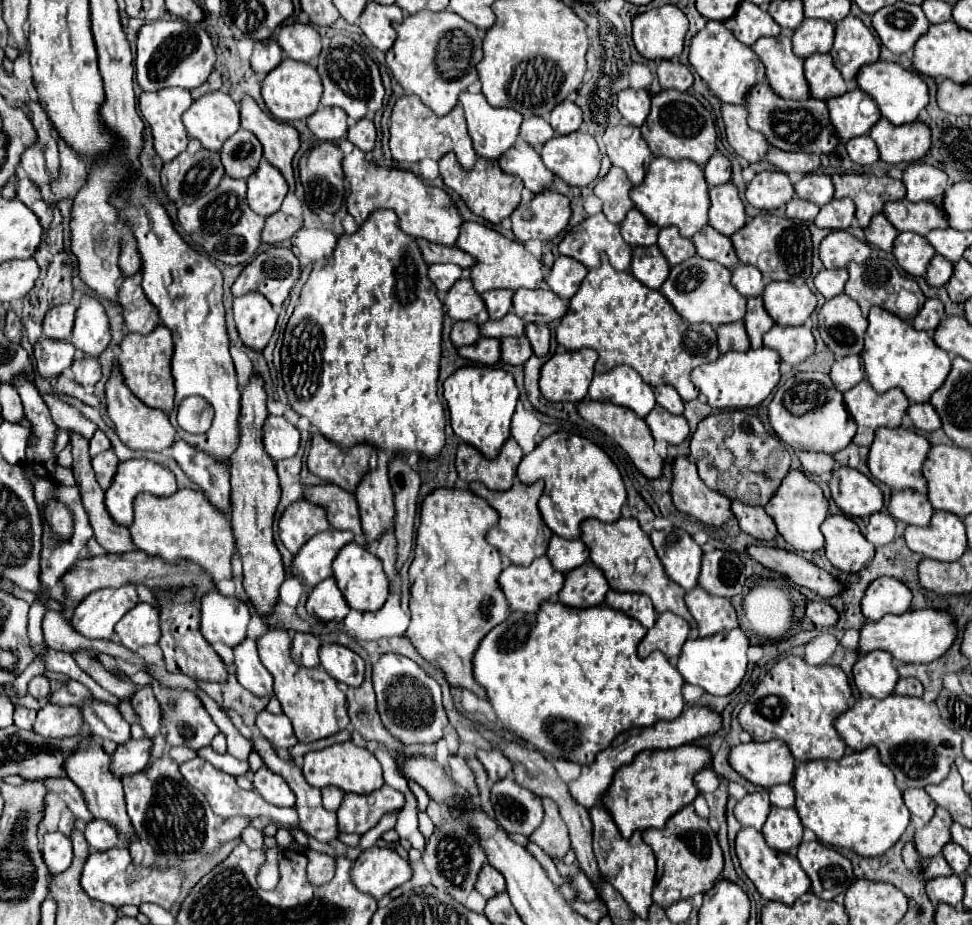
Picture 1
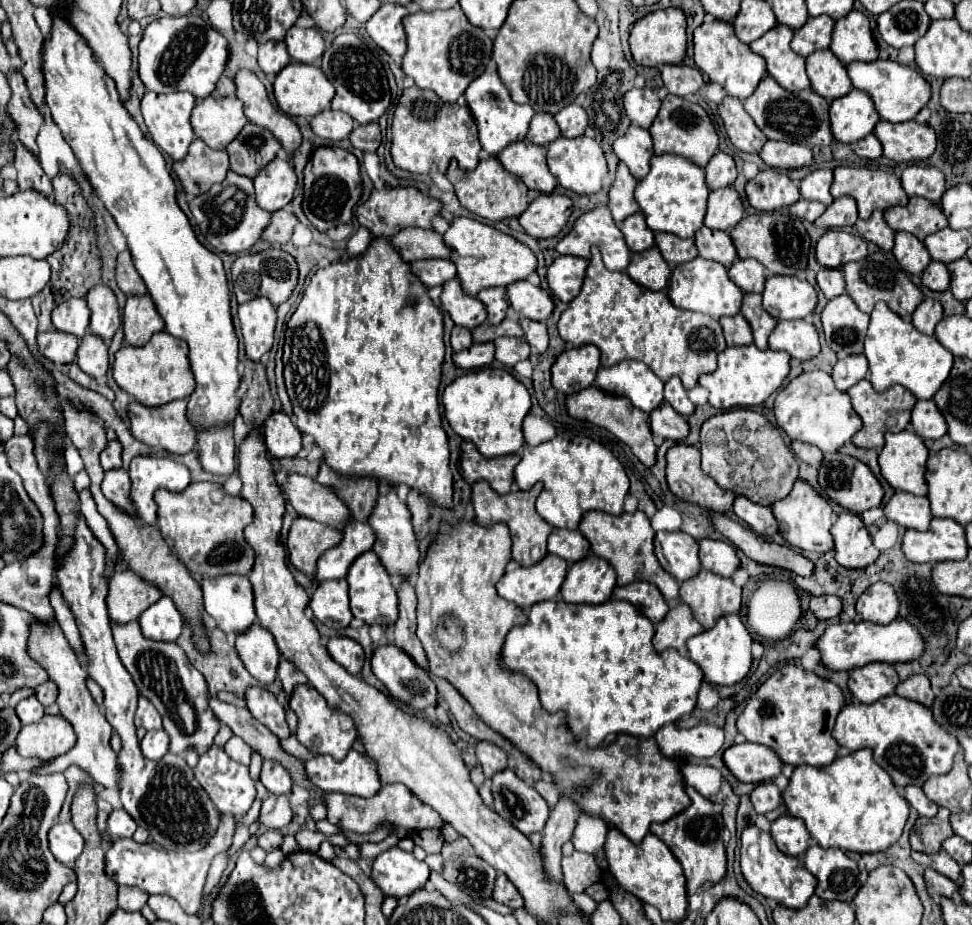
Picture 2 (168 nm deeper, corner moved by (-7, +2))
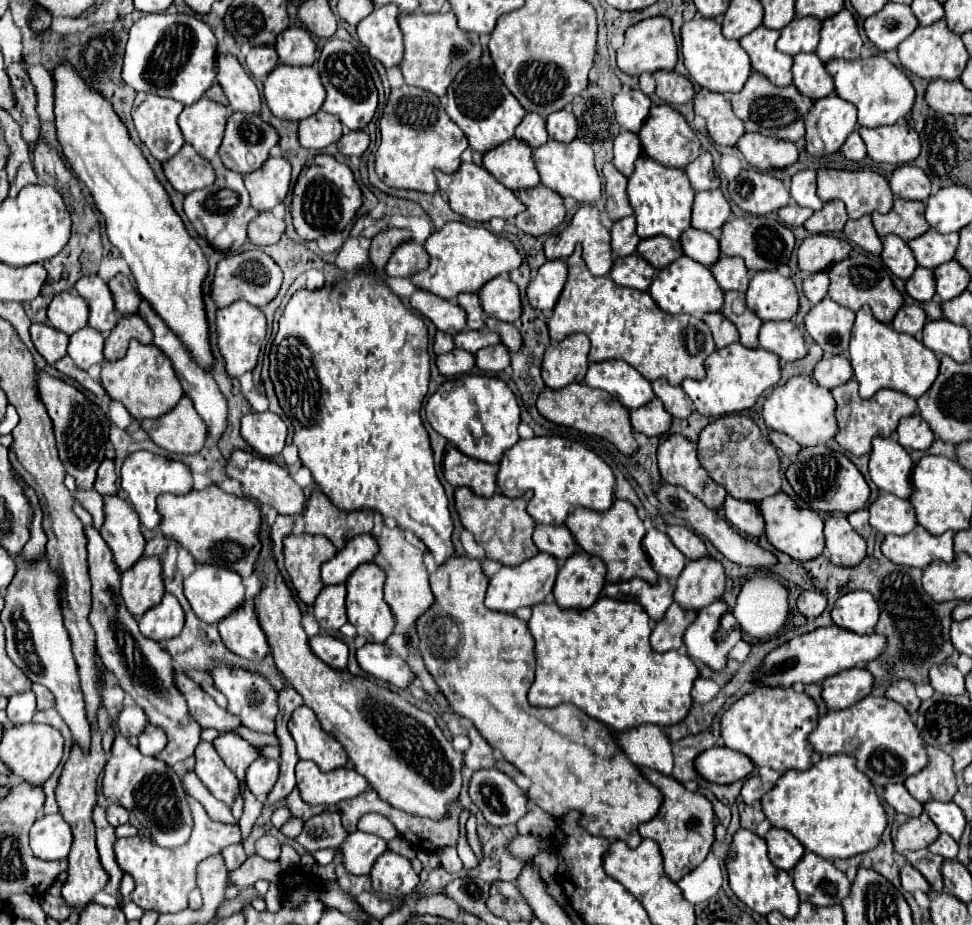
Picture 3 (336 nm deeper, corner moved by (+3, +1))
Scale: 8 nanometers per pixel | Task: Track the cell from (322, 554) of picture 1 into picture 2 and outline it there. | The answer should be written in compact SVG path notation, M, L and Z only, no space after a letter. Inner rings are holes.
M349 522L343 530L343 542L337 548L327 550L317 562L317 580L345 578L353 560L369 552L375 544L375 532L369 524Z

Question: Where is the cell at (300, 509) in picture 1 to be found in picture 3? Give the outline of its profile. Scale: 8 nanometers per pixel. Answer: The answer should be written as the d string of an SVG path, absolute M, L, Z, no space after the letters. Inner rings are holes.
M309 533L287 535L283 545L285 569L299 599L307 605L313 605L317 591L321 591L323 587L319 567L321 563L325 563L325 559L331 559L337 553L337 549L333 547L333 543L329 543L329 539Z

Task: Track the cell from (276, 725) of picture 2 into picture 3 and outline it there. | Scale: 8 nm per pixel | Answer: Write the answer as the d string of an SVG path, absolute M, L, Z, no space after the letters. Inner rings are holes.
M215 667L213 669L215 687L227 697L229 711L241 719L241 723L259 733L275 733L275 717L277 717L277 693L271 685L259 677L257 673L237 669L237 667Z

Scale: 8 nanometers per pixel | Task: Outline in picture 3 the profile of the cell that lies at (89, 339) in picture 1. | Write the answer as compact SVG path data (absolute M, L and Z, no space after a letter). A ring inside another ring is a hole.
M89 275L89 277L81 277L75 283L75 289L89 305L89 327L107 335L117 323L117 311L113 307L113 299L107 283L97 275Z

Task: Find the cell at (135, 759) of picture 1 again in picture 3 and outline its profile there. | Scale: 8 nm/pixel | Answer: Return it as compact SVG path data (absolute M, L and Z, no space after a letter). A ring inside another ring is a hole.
M149 723L145 727L145 731L139 735L139 745L137 747L143 755L157 755L165 745L167 745L167 735L163 733L163 729Z

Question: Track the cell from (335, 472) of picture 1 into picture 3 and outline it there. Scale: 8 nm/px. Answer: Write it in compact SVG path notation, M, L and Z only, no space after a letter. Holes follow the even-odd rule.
M319 487L311 491L307 509L305 509L305 533L325 535L331 543L341 549L351 537L361 533L371 533L373 529L373 511L341 511L335 507Z

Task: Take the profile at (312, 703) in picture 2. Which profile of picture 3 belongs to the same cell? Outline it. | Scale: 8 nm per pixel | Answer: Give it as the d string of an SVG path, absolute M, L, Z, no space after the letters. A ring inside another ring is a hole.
M301 705L293 711L289 731L297 743L299 759L315 761L321 771L345 767L347 755L343 745L337 739L333 739L331 733L323 731L315 713L307 705Z

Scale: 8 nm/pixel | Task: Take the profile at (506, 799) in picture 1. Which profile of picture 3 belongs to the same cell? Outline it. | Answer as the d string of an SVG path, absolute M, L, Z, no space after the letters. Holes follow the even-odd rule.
M495 767L473 773L469 795L481 809L483 817L495 827L515 825L529 813L527 793L523 793L505 773Z

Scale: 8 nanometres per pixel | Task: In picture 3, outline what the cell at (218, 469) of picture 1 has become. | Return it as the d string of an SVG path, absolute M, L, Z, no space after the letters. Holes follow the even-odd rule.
M143 301L141 307L139 307L139 311L141 311L141 315L147 319L149 327L153 329L153 335L155 335L155 341L153 341L153 343L155 343L165 355L171 357L173 369L175 369L175 373L177 373L177 377L179 377L179 381L181 381L181 385L183 385L183 391L185 391L187 397L191 397L197 413L199 413L201 419L205 421L209 437L211 437L213 441L219 441L221 435L223 435L225 429L227 429L227 399L225 399L223 393L219 391L219 387L217 387L217 383L213 381L213 377L211 377L205 369L201 369L199 365L195 365L195 361L189 357L189 351L183 347L183 343L177 339L177 335L175 335L173 331L169 331L169 327L153 313L153 309L149 307L149 303Z

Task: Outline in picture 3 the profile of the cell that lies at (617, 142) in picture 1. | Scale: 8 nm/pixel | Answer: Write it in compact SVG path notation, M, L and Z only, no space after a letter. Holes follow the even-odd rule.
M621 131L615 141L613 141L613 165L625 175L631 177L633 173L633 163L635 159L641 155L641 143L639 143L639 135L637 133L629 133L629 131Z

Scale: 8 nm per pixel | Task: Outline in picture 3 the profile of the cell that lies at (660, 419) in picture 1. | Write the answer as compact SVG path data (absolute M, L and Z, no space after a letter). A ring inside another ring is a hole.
M653 399L641 409L631 411L631 425L635 431L645 433L649 437L663 435L669 431L673 417L663 409L663 403L659 399Z

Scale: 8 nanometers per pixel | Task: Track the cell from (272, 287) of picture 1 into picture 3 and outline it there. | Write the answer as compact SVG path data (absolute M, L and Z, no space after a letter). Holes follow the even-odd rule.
M245 251L239 255L231 255L217 263L217 271L215 271L213 287L211 287L213 301L221 309L239 299L245 299L257 307L263 307L277 297L277 293L281 289L281 281L283 281L281 267L263 251Z

